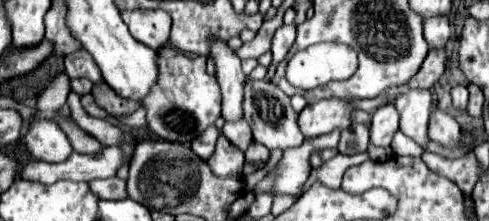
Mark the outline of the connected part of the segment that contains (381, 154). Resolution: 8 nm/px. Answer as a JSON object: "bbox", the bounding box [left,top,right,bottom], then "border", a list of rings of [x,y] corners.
{"bbox":[367,142,393,160],"border":[[[371,142],[367,146],[367,154],[369,154],[371,160],[387,160],[387,158],[393,156],[393,152],[391,152],[389,146],[387,148],[375,148],[375,144],[371,144]]]}

